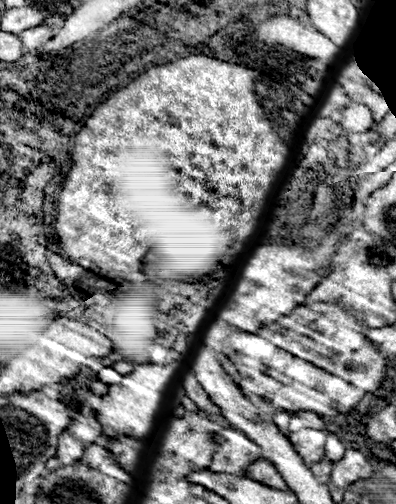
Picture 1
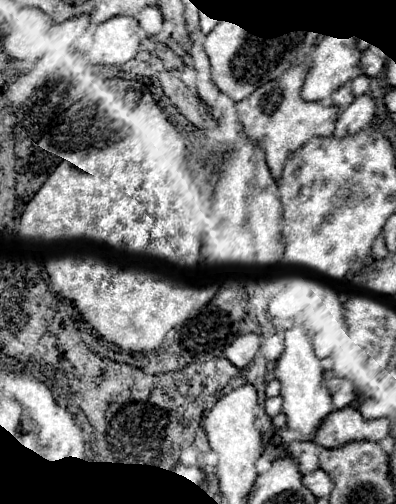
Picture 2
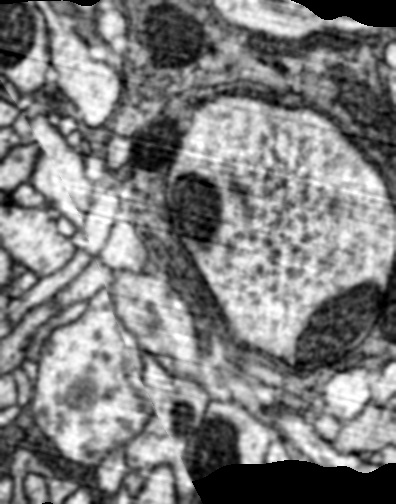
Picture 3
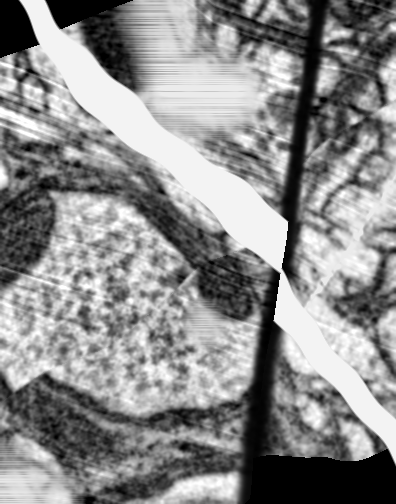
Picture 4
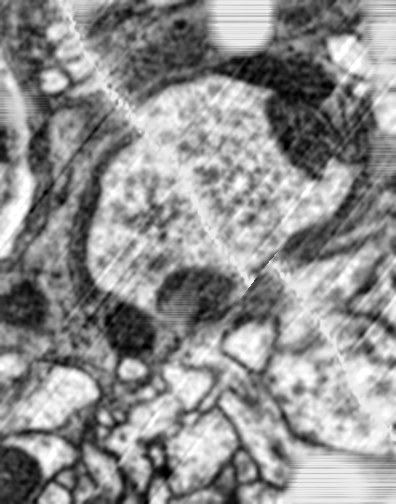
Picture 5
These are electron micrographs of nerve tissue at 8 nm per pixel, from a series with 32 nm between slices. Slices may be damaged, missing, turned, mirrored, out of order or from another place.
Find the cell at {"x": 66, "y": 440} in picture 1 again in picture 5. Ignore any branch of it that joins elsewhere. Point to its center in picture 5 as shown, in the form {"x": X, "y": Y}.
{"x": 56, "y": 499}

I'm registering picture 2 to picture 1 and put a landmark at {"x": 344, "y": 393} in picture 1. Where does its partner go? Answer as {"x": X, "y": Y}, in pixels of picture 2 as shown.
{"x": 381, "y": 183}

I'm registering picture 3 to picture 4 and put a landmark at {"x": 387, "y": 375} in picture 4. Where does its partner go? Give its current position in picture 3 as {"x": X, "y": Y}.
{"x": 53, "y": 33}

